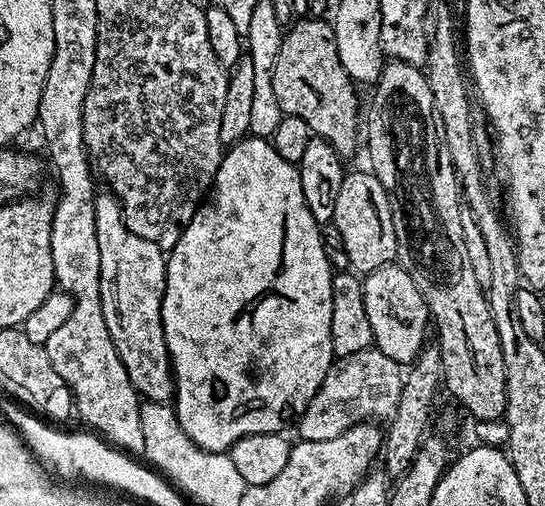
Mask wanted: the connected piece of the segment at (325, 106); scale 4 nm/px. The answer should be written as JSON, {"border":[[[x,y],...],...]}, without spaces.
{"border":[[[304,17],[293,22],[283,32],[281,52],[278,53],[273,67],[274,94],[278,99],[284,115],[302,117],[306,125],[310,125],[313,136],[327,139],[328,144],[340,154],[341,160],[348,158],[356,151],[356,138],[362,135],[362,107],[356,100],[357,84],[342,69],[342,61],[338,61],[338,49],[334,41],[334,29],[331,22],[324,17]]]}

